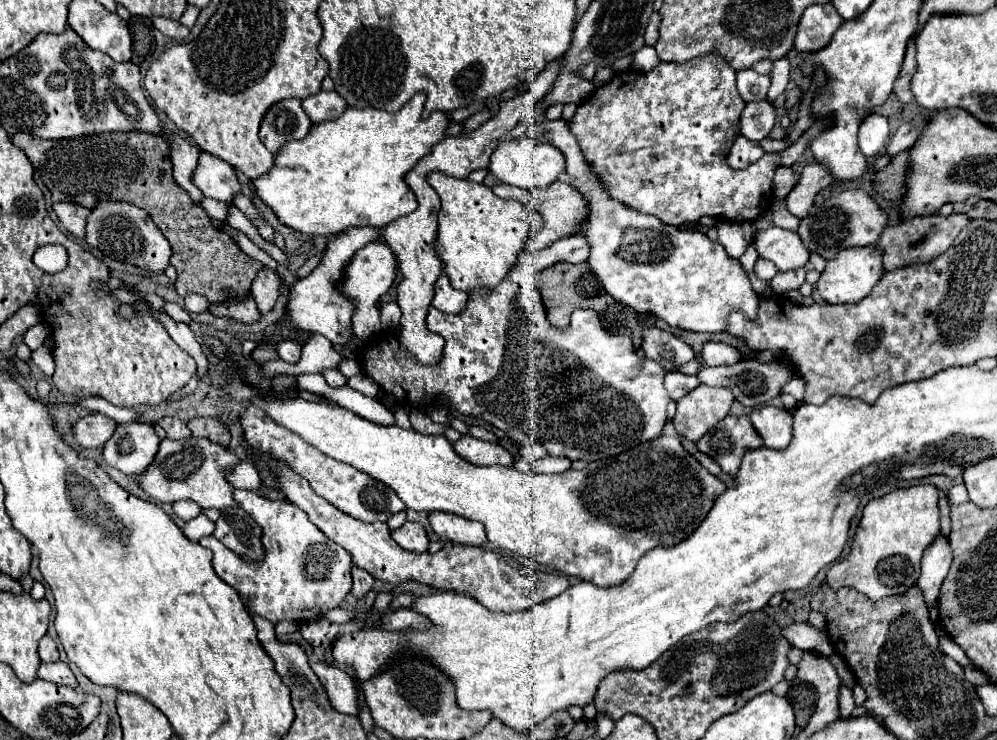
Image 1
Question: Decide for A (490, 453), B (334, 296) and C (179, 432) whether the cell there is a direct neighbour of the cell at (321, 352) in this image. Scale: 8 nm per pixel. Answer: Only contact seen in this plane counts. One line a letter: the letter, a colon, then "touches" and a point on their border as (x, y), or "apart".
A: apart
B: touches (323, 337)
C: apart

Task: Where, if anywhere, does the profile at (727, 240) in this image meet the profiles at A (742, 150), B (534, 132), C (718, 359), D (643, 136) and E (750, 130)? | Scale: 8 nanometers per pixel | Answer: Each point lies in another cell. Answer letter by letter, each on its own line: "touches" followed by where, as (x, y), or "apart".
A: apart
B: touches (726, 251)
C: apart
D: touches (731, 221)
E: apart

